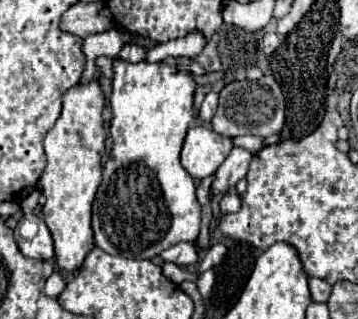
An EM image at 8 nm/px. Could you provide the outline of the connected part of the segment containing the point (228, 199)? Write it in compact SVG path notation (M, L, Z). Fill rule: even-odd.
M225 193L221 199L221 213L235 213L239 211L239 205L241 205L241 199L237 193Z

